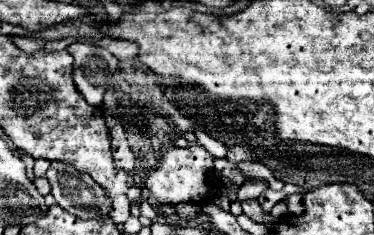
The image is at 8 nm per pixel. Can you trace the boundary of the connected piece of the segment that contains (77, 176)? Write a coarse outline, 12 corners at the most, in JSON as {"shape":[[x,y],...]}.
{"shape":[[54,160],[48,182],[76,218],[110,214],[106,190],[76,166]]}

